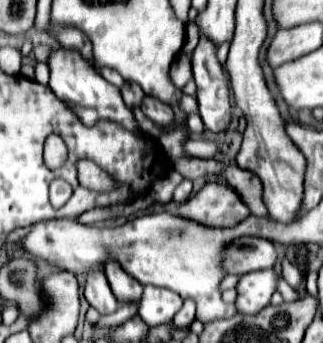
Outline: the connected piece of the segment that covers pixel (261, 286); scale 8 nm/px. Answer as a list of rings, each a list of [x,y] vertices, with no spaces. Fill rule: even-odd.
[[[263,269],[263,271],[241,275],[235,287],[237,289],[237,299],[235,299],[237,313],[253,315],[253,313],[259,313],[263,307],[267,307],[271,295],[275,293],[277,279],[279,275],[273,269]]]

